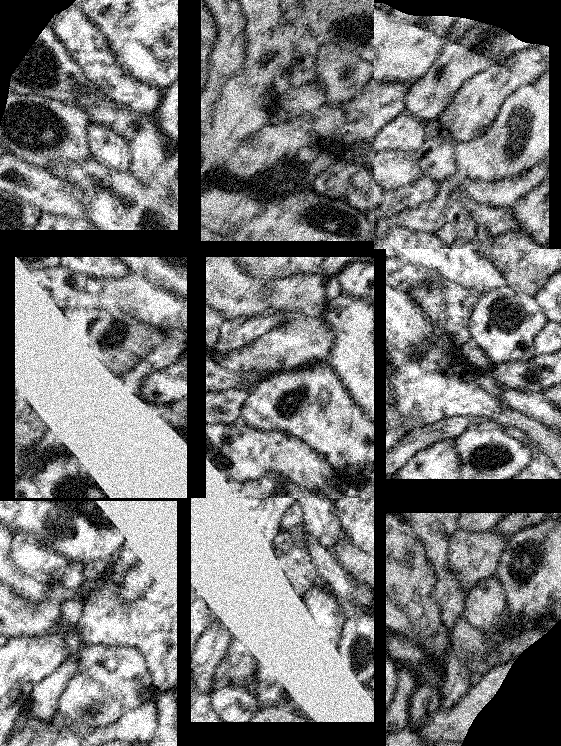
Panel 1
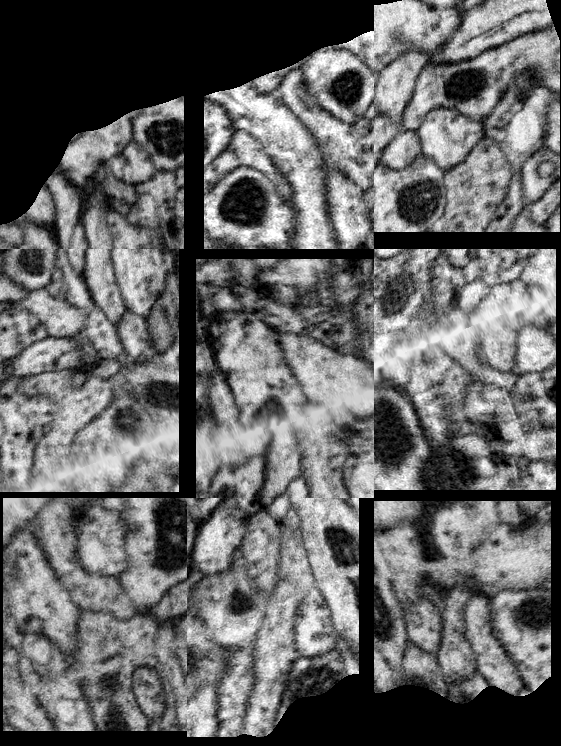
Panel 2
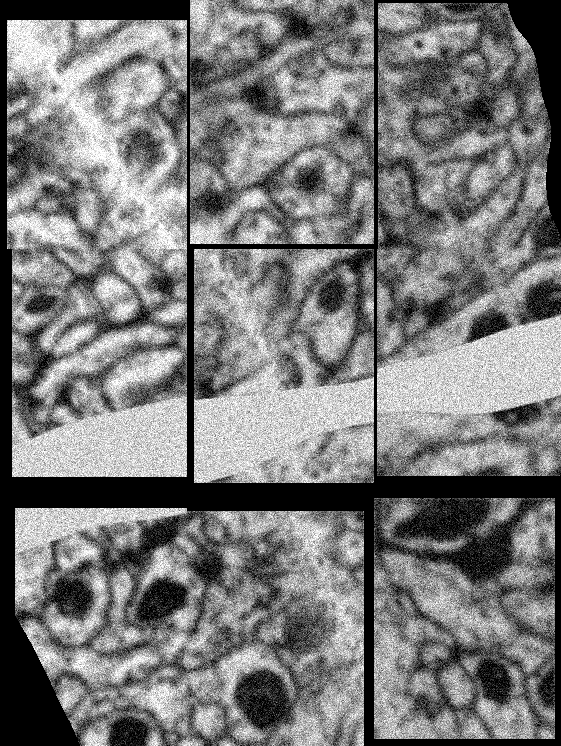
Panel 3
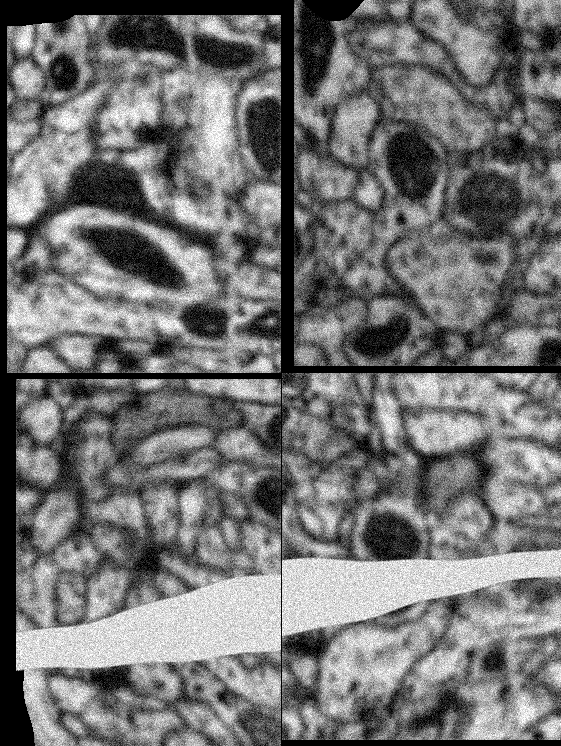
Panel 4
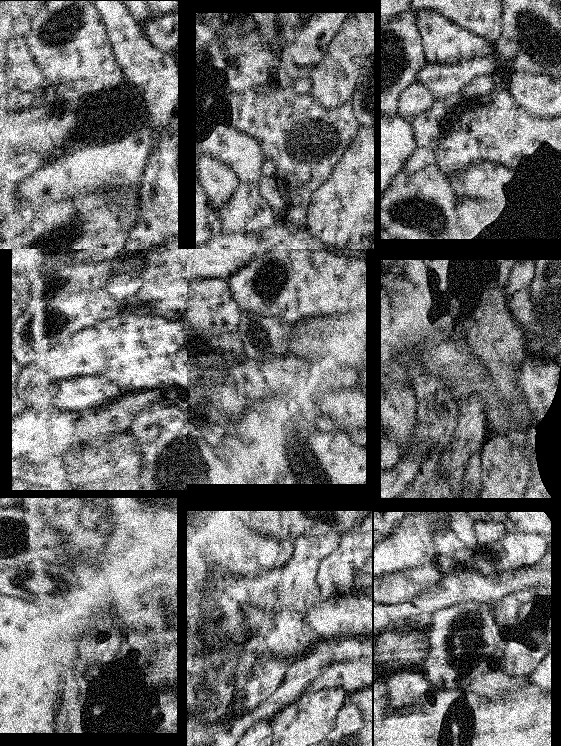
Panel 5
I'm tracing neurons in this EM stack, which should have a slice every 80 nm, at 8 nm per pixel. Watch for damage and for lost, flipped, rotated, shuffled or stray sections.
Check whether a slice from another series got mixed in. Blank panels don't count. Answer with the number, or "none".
none

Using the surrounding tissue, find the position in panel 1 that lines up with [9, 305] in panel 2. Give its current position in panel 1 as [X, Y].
[268, 687]

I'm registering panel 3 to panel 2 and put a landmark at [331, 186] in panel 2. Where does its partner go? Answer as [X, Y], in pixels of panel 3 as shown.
[182, 657]

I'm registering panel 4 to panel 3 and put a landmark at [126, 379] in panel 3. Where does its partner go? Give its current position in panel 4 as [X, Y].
[132, 442]

